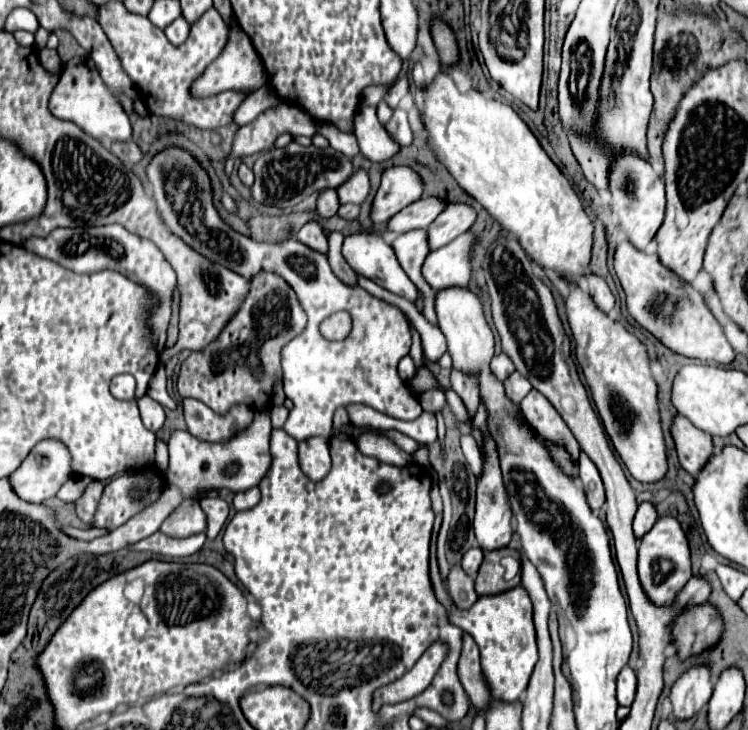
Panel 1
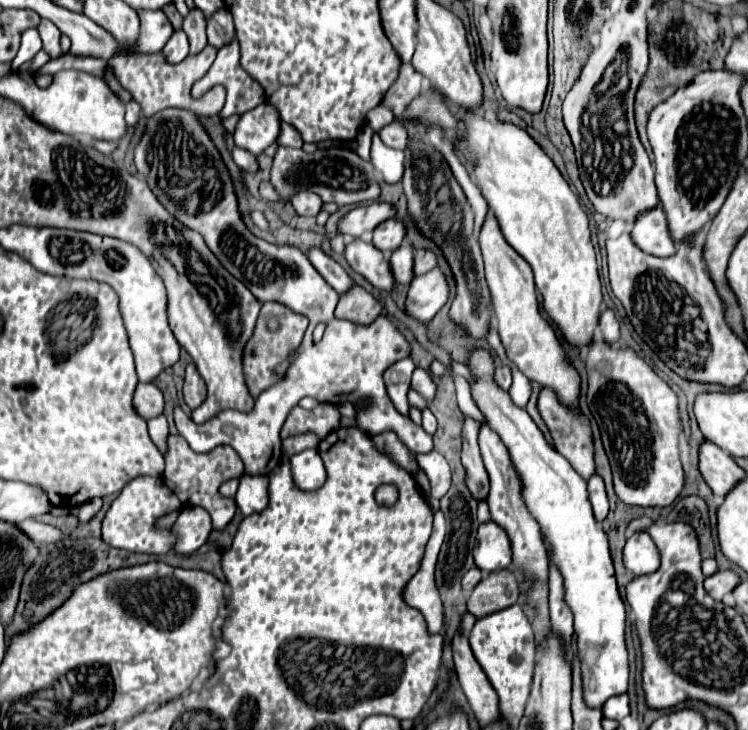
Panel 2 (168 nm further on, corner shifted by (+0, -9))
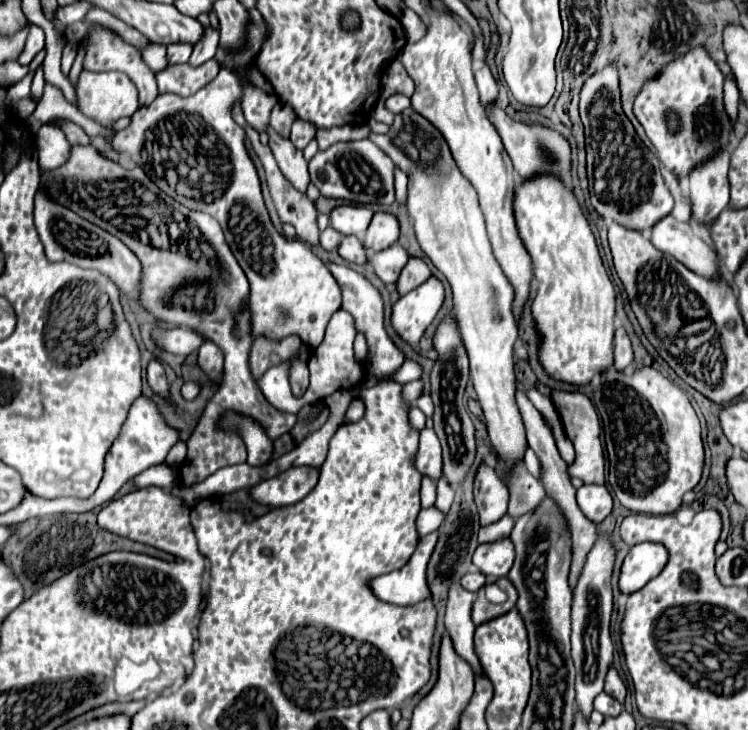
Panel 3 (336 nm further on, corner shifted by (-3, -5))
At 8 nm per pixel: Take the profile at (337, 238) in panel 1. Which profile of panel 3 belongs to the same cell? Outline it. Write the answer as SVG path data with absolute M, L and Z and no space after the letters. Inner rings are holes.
M326 228L322 234L320 234L320 244L326 248L326 250L334 250L334 246L340 244L340 234L334 230L334 228Z

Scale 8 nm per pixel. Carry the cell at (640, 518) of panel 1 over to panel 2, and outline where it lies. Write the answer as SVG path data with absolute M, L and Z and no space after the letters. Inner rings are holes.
M635 532L633 536L629 536L625 544L623 560L625 560L627 570L641 576L641 574L649 574L657 570L659 552L647 532Z

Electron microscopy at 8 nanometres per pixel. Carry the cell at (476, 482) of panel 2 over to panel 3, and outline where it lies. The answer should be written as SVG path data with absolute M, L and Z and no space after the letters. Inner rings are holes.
M480 464L474 482L474 496L480 512L480 526L498 522L508 510L508 488L502 480L496 480L496 472L488 464Z

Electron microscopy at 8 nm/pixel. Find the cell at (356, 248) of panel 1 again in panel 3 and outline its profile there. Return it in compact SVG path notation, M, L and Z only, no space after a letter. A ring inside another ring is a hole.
M346 236L342 238L340 246L338 246L338 254L346 260L346 262L354 262L354 264L366 264L368 256L366 256L366 248L364 244L356 238L356 236Z

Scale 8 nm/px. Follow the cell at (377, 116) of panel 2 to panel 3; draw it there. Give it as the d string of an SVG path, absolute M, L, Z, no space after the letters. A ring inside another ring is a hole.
M394 94L386 100L388 104L388 110L392 110L394 114L400 114L404 108L410 106L410 96L404 96L404 94Z

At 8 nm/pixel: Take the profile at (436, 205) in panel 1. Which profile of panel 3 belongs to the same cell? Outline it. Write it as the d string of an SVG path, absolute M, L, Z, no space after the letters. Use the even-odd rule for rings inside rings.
M376 212L364 238L364 246L368 252L380 252L390 248L398 240L398 220L392 214Z

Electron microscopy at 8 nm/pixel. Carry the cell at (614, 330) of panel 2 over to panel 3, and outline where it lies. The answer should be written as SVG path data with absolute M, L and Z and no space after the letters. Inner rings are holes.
M618 328L614 336L614 368L618 372L626 372L630 366L634 366L634 352L628 334Z

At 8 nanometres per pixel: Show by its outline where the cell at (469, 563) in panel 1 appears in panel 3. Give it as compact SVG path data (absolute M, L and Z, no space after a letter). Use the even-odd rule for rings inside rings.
M468 572L464 578L462 578L462 586L466 588L466 590L470 590L470 592L478 592L482 586L486 586L486 576L484 574L480 574L480 572Z

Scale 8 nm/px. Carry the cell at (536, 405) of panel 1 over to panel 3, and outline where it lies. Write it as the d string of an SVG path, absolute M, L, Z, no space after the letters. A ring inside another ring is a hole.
M552 392L552 400L556 404L556 410L564 422L568 438L574 442L576 448L576 462L568 466L568 474L580 478L584 484L604 484L606 482L606 470L604 470L604 450L600 440L600 418L596 414L594 404L588 396L580 392Z

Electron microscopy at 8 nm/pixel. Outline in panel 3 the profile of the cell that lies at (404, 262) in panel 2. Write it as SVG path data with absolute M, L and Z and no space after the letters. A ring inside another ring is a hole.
M396 242L390 248L386 248L384 252L376 252L370 254L368 258L368 266L374 270L374 274L384 282L384 284L394 284L402 272L402 268L408 262L408 254L406 250Z

